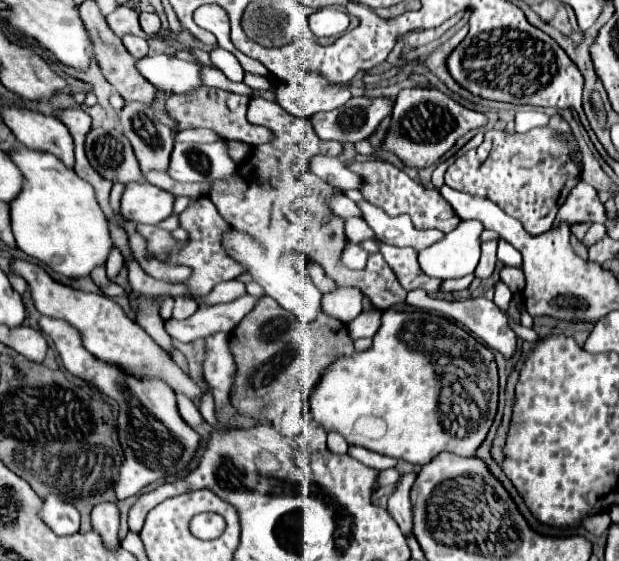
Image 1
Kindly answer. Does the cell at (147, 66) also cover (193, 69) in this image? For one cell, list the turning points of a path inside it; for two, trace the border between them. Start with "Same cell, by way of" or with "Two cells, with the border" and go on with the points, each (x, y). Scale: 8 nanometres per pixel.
Same cell, by way of (170, 71)

